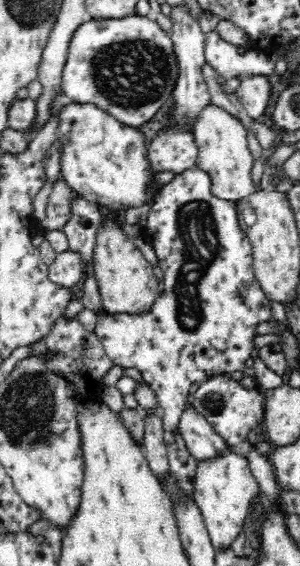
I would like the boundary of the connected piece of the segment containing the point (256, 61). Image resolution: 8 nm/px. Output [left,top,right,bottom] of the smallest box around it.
[205,31,279,79]

